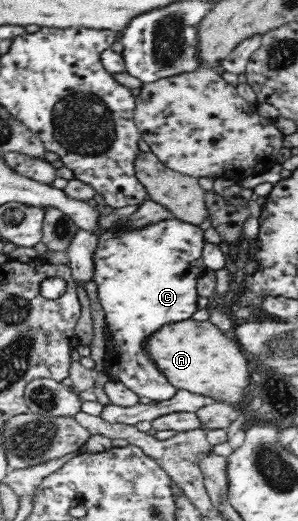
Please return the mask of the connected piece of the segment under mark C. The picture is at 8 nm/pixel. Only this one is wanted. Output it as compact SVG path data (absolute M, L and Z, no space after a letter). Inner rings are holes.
M127 217L117 219L113 226L97 234L97 245L93 252L93 279L97 286L97 299L105 311L104 319L108 326L108 339L106 343L107 365L105 373L108 381L121 382L139 397L151 399L151 403L167 401L175 397L177 388L171 385L167 378L147 359L147 354L141 341L151 335L155 329L167 323L177 323L189 319L197 311L196 284L207 269L203 261L203 247L205 247L204 231L200 225L193 225L169 218L157 223L149 223L145 227L126 229Z

